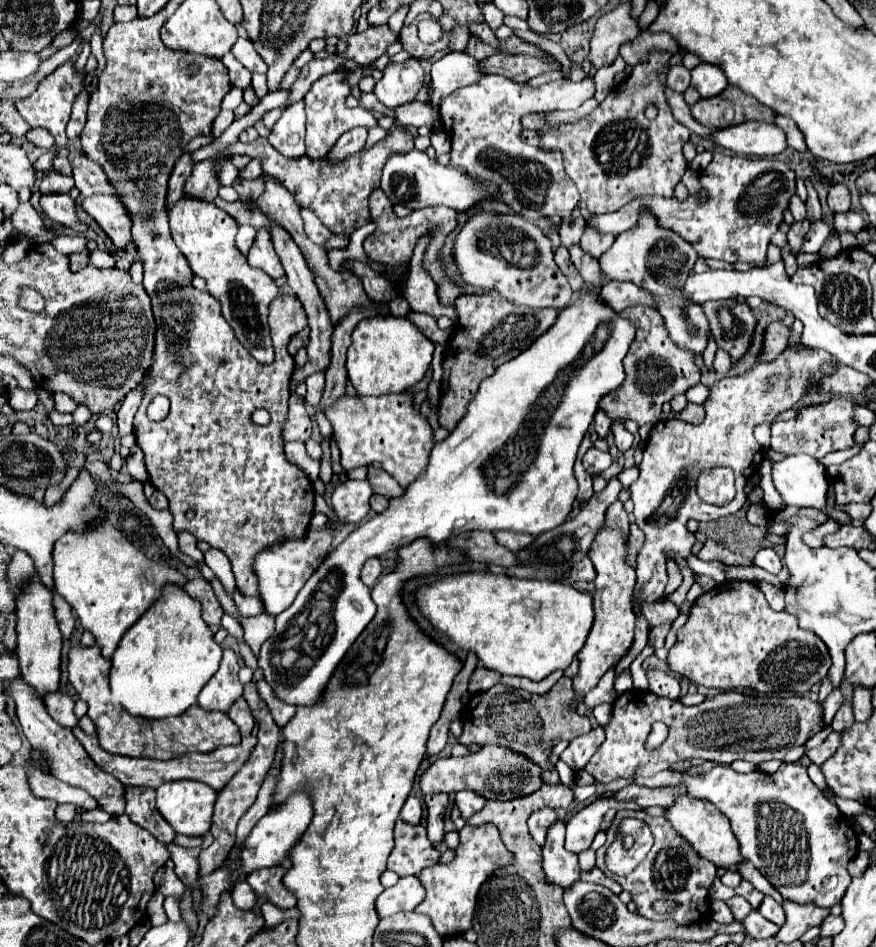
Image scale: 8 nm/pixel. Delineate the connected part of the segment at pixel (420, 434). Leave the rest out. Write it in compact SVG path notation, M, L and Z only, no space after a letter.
M409 391L381 397L343 395L325 411L325 417L333 425L333 439L341 451L345 471L379 463L397 483L413 483L417 475L425 473L435 439L427 417L413 407L413 395Z

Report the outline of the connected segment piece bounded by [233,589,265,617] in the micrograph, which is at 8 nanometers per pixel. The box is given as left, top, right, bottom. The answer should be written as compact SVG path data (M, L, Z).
M235 589L233 599L235 599L235 605L237 605L239 613L243 613L245 617L255 617L255 615L261 615L265 611L261 607L261 599L259 597L245 597Z

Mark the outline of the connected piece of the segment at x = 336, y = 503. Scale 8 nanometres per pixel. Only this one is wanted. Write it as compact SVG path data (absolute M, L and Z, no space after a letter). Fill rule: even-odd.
M349 479L337 485L337 489L331 495L331 505L341 521L361 523L361 519L365 519L365 515L369 513L371 495L373 495L373 487L369 479L361 479L361 481Z

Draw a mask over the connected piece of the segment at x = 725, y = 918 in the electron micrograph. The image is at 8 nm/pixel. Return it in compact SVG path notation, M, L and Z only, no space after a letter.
M713 901L711 909L713 909L713 919L715 921L719 921L719 923L731 923L733 921L731 909L727 907L725 901Z

